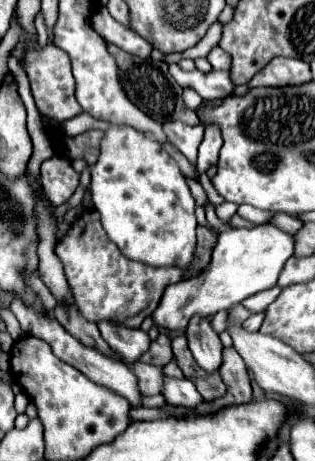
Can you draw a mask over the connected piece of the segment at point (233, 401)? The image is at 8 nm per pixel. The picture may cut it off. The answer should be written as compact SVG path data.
M235 348L223 350L223 366L221 366L221 378L227 386L227 394L223 398L217 398L213 402L201 404L203 410L209 410L211 414L237 404L249 404L251 402L251 382L245 368L245 362L237 354Z

